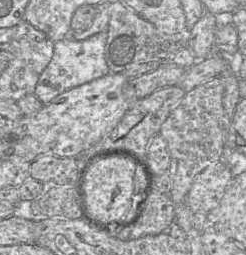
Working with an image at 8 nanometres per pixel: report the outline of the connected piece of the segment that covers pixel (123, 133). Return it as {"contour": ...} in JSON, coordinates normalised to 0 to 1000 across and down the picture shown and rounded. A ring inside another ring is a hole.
{"contour":[[[695,337],[646,349],[598,380],[549,392],[476,494],[435,533],[309,616],[289,616],[317,620],[317,667],[333,671],[378,604],[439,600],[455,592],[520,592],[589,624],[598,573],[610,549],[650,522],[659,486],[703,427],[736,404],[752,373],[756,361],[732,337]]]}

